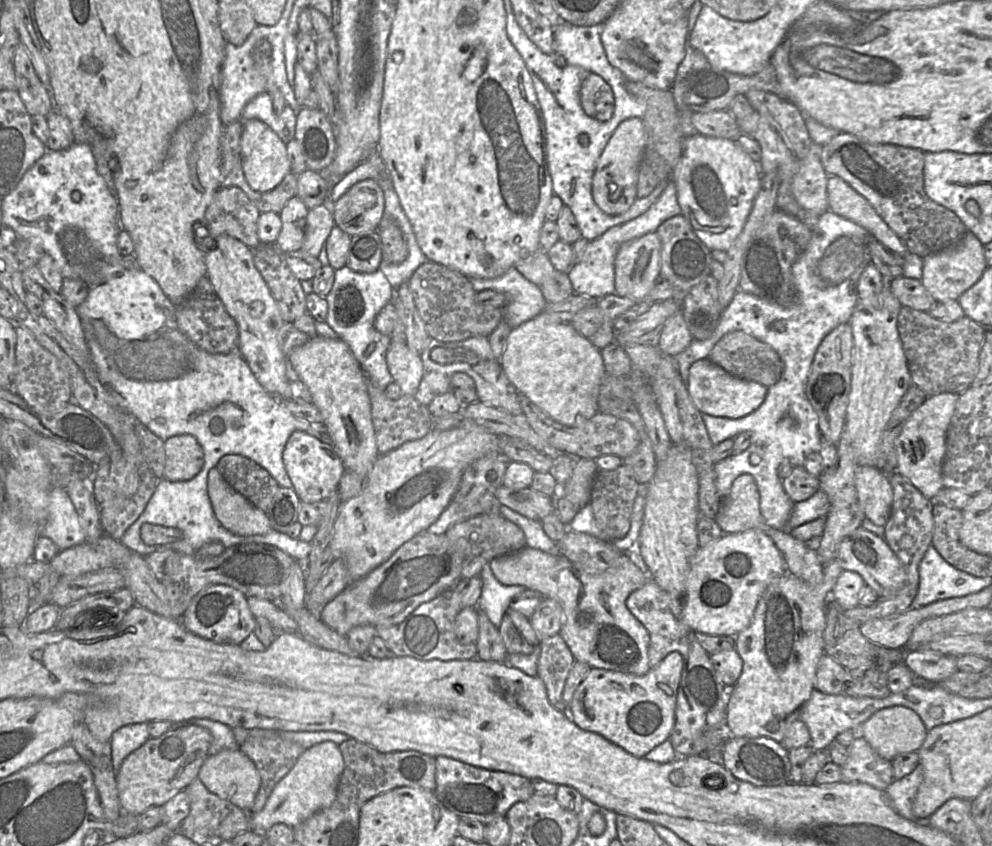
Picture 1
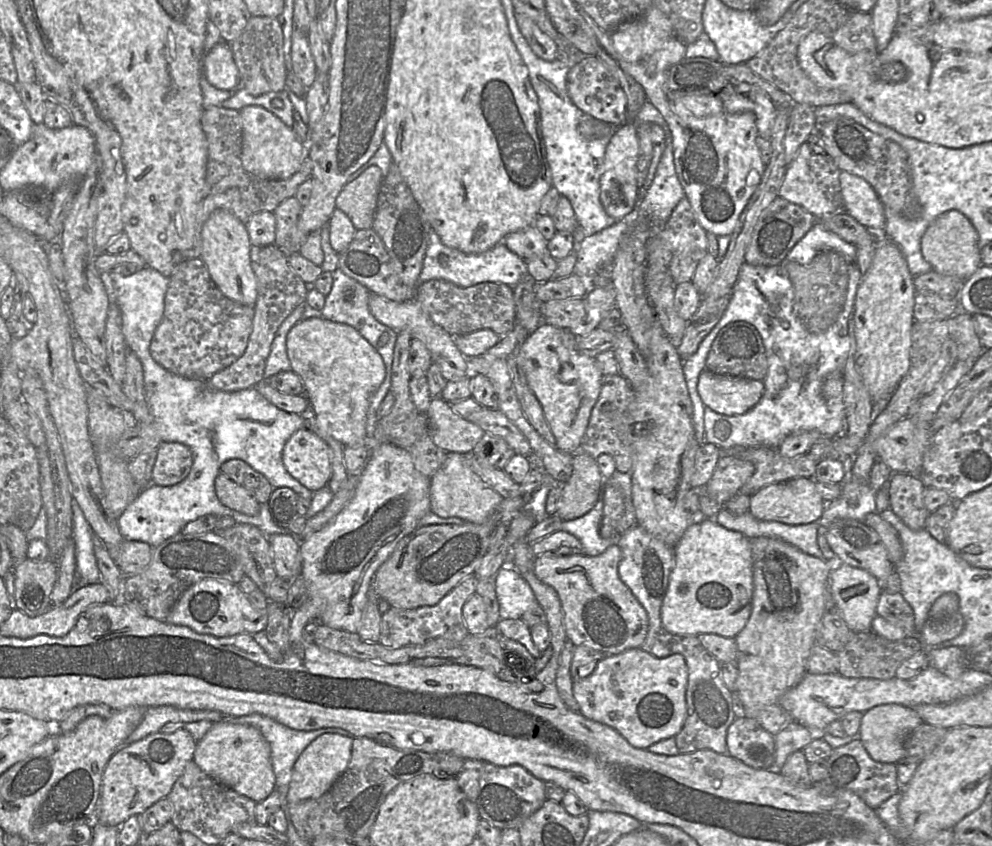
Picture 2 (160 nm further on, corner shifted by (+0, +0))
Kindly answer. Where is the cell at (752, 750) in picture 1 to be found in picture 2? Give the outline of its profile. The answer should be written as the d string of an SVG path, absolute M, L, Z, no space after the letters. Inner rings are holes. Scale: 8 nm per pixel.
M736 716L727 729L727 754L756 769L773 769L774 736L754 719Z

